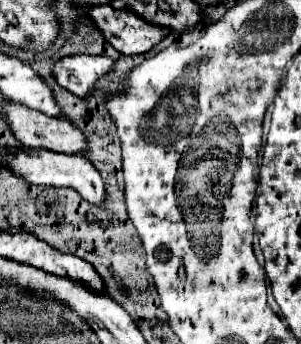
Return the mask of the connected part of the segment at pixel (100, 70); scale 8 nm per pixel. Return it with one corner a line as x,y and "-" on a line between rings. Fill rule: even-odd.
72,54
54,64
56,82
76,96
90,94
92,86
112,68
112,60
106,56

